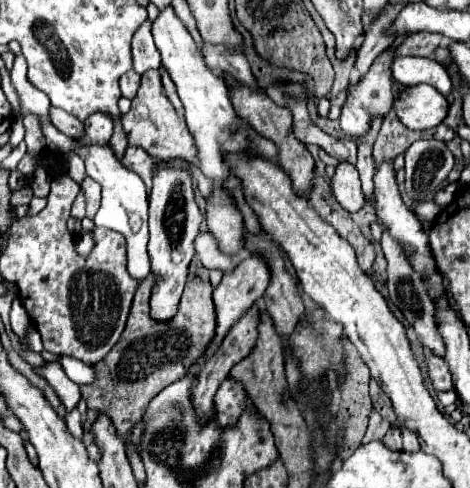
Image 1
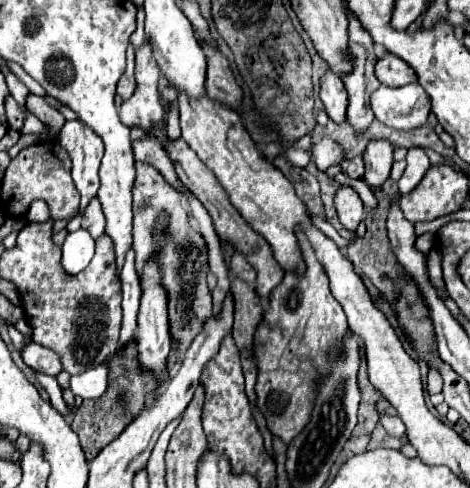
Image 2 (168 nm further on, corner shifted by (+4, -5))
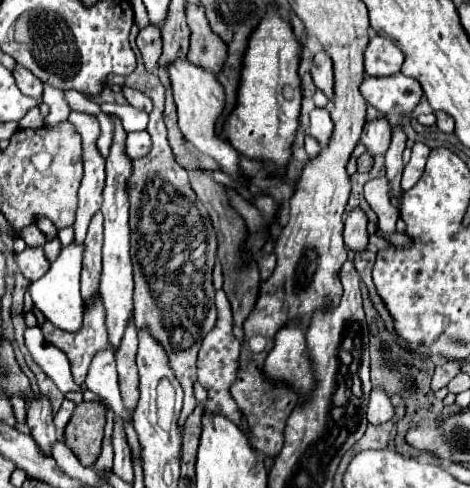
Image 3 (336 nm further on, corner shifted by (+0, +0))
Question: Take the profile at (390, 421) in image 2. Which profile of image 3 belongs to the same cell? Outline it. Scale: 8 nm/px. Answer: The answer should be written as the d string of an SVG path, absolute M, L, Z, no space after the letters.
M374 389L370 395L370 405L368 405L368 421L374 425L380 425L392 419L394 419L394 407L390 399L386 397L384 391Z

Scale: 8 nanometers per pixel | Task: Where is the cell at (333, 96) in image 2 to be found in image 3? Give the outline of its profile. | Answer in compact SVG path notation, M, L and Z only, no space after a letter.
M320 51L314 55L314 65L312 65L312 79L320 91L328 99L334 97L334 75L332 75L332 59Z

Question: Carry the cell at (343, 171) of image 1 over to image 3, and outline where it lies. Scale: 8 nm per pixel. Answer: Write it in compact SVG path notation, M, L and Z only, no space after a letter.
M356 207L348 213L346 223L344 223L344 243L352 251L362 251L368 247L368 231L366 231L366 213Z

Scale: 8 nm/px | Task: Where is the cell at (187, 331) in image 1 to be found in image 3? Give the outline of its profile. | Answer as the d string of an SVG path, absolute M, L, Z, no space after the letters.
M82 401L66 425L66 445L86 467L92 467L100 455L106 413L102 401Z

